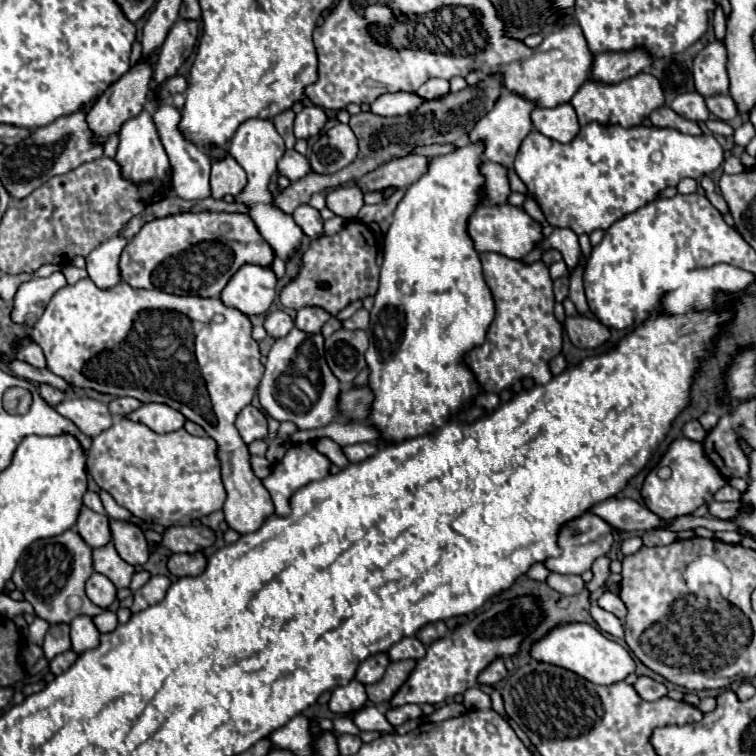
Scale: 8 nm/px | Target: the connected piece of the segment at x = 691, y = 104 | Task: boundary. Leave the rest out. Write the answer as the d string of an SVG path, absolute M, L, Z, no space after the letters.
M686 92L676 96L676 100L670 104L672 110L676 110L680 116L694 120L694 122L706 122L710 112L704 104L704 96L700 96L698 92Z

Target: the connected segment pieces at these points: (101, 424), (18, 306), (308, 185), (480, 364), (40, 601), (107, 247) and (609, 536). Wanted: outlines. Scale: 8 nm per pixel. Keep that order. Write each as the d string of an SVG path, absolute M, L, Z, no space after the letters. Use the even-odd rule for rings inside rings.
M90 398L64 400L62 404L56 404L54 410L64 418L72 420L90 438L96 438L100 432L108 430L114 424L114 418L108 408L102 402Z
M54 272L48 278L32 278L30 282L22 284L14 300L12 320L18 324L32 326L42 316L50 298L64 286L66 280L62 272Z
M492 72L492 74L484 76L476 86L466 86L460 92L448 92L446 96L436 98L436 100L424 100L422 106L418 106L414 112L408 112L404 116L384 118L384 116L376 116L372 112L360 112L350 118L350 128L356 132L358 144L360 144L358 158L348 168L342 168L340 172L336 172L332 176L320 176L320 174L304 176L302 180L290 184L284 192L280 192L272 200L272 204L278 210L282 210L284 214L292 214L300 204L308 204L312 194L334 190L338 186L346 186L348 182L358 180L360 176L376 170L378 166L382 166L394 158L412 154L412 150L418 146L462 144L466 140L466 136L470 134L470 130L474 128L474 124L494 108L494 104L498 102L498 98L502 96L504 90L506 90L504 74Z
M482 252L480 254L482 268L484 268L484 280L492 292L494 304L496 304L496 318L492 326L488 328L484 344L472 348L464 356L464 364L472 370L476 376L476 382L486 392L500 392L504 388L510 388L516 380L522 380L526 376L534 378L536 384L546 384L552 374L548 370L548 362L560 354L562 350L562 326L554 318L554 294L552 294L552 280L548 276L548 268L542 262L536 262L532 266L524 266L520 260L504 260L504 256L496 256L494 252Z
M66 530L56 538L46 538L44 544L38 548L40 554L22 560L12 576L16 588L34 606L36 616L44 618L50 624L62 624L62 622L70 624L78 614L88 614L88 616L102 614L104 610L92 604L84 592L84 582L90 578L94 568L92 568L92 548L80 538L80 534L76 530ZM48 558L50 558L50 568L48 568ZM58 568L60 568L60 582L58 582Z
M114 236L112 240L106 240L104 244L96 246L88 256L86 256L86 270L92 282L98 288L112 288L120 282L120 272L118 272L118 258L120 252L128 240L124 236Z
M586 512L584 516L580 516L580 520L572 520L568 524L564 524L564 528L560 530L560 548L562 554L558 558L546 560L546 568L550 572L558 572L558 574L582 574L586 570L590 570L590 566L594 564L596 558L606 556L610 546L614 542L614 534L612 534L612 526L608 522L604 522L600 516Z

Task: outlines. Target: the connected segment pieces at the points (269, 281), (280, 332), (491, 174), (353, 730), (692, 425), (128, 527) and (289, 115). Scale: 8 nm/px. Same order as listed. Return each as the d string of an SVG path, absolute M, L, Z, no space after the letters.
M244 264L222 290L222 302L248 316L264 314L274 300L276 274L270 266Z
M282 310L268 312L266 320L264 320L264 328L266 328L268 336L282 338L282 336L286 336L294 328L294 320L286 312L282 312Z
M484 160L482 172L486 176L486 204L502 204L506 202L510 194L506 168L500 164L494 164L490 160Z
M336 718L334 720L334 730L338 734L352 734L352 736L360 736L360 730L356 728L356 724L350 718Z
M692 420L692 422L686 422L686 426L684 426L684 436L690 438L690 440L694 440L694 442L704 442L706 430L700 426L698 420Z
M112 520L110 530L112 530L112 542L124 562L128 562L130 566L144 566L148 562L150 558L148 540L138 526L122 520L116 522Z
M292 110L282 112L280 116L274 118L274 124L276 124L278 132L284 136L286 148L288 148L288 150L294 150L294 146L296 146L296 136L294 136L294 112L292 112Z

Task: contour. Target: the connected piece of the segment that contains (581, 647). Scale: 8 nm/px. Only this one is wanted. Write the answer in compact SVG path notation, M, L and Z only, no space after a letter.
M568 622L568 624L554 626L544 638L540 638L538 642L532 644L530 656L538 662L566 668L566 670L576 672L578 676L582 676L594 684L606 684L606 686L624 680L636 668L634 660L626 648L622 648L614 640L608 640L594 626L582 624L582 622Z

